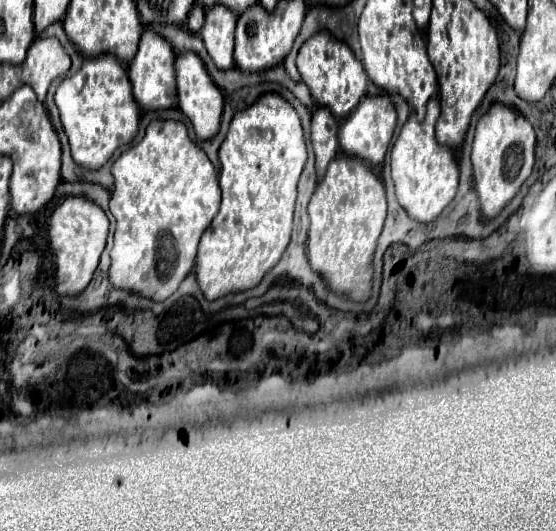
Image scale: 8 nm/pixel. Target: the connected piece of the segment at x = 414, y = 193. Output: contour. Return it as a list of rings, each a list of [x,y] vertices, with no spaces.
[[[433,96],[427,102],[425,120],[417,120],[411,114],[391,148],[391,178],[395,182],[397,200],[407,210],[407,214],[419,222],[435,220],[441,210],[453,200],[459,182],[459,164],[455,160],[455,154],[435,138],[437,118],[439,96]]]

